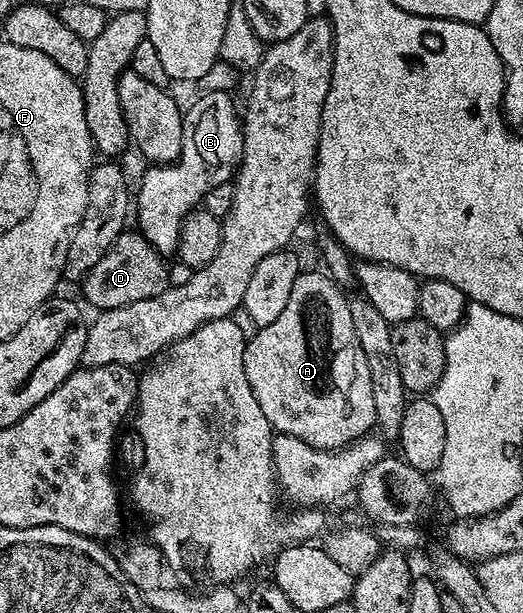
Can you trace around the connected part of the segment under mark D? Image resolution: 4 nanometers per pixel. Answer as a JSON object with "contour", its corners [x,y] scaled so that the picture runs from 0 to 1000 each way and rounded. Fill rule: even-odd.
{"contour":[[[237,377],[226,385],[222,396],[214,396],[214,403],[203,411],[199,423],[191,423],[191,429],[184,429],[184,436],[176,436],[170,449],[155,454],[157,478],[164,483],[166,491],[163,496],[166,499],[170,499],[168,496],[182,498],[182,506],[193,507],[237,501],[245,494],[268,494],[268,488],[291,488],[291,481],[306,481],[315,471],[325,470],[323,440],[325,432],[319,421],[312,414],[300,413],[291,403],[291,396],[283,396],[283,390],[275,390],[262,377]]]}

